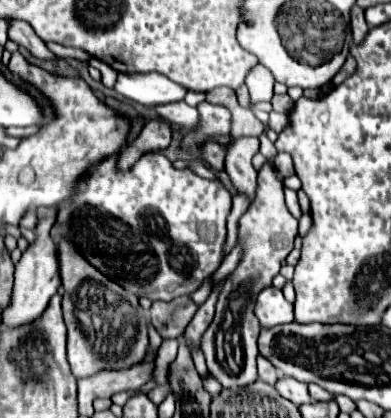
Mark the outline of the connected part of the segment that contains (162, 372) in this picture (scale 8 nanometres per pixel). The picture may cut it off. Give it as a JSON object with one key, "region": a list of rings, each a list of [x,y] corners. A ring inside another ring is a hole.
{"region":[[[164,339],[158,355],[156,355],[156,371],[154,371],[154,381],[158,385],[166,385],[166,369],[174,361],[178,351],[178,339]]]}

